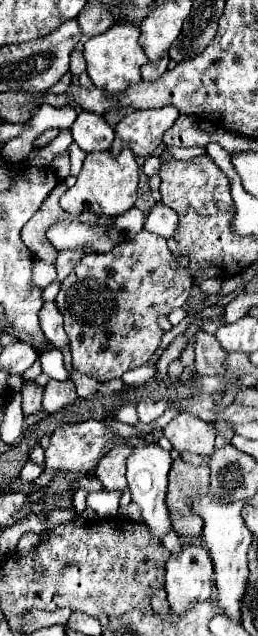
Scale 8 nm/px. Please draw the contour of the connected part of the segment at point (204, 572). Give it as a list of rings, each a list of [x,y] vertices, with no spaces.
[[[197,545],[183,547],[181,553],[171,555],[167,561],[167,601],[171,613],[181,615],[191,603],[211,597],[213,565],[205,549]]]

